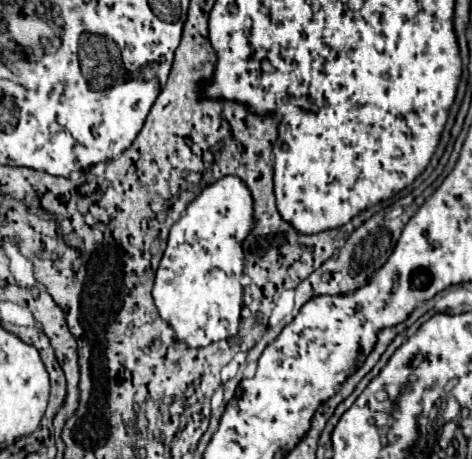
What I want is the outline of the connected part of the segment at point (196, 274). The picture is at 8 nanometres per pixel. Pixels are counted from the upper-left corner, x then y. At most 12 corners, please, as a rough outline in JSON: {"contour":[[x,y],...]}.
{"contour":[[206,186],[152,297],[192,348],[236,336],[252,192]]}

